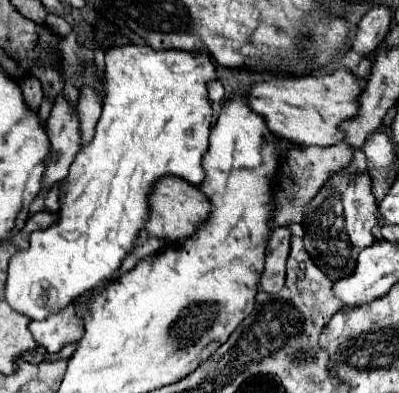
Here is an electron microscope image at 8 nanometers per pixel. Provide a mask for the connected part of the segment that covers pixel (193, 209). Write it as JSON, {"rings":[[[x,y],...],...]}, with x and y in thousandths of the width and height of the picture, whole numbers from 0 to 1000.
{"rings":[[[419,445],[388,461],[388,476],[378,481],[373,557],[363,567],[363,588],[429,623],[429,618],[444,618],[444,608],[479,603],[479,593],[489,593],[489,583],[519,557],[519,547],[524,547],[519,501],[509,501],[509,491],[494,476],[474,471],[464,455]]]}

